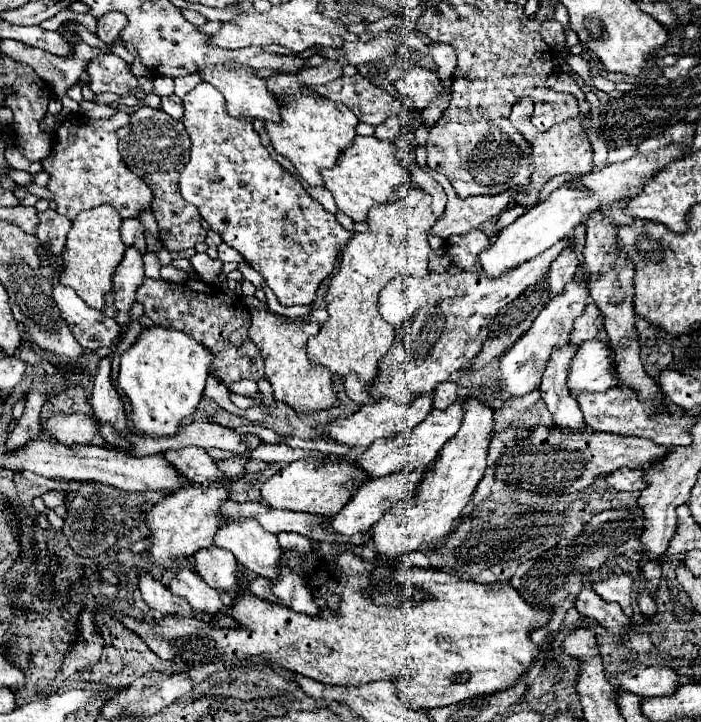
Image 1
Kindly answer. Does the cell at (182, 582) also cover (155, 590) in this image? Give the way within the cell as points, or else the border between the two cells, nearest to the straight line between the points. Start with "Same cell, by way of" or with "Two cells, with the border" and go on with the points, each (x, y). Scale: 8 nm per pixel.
Two cells, with the border (168, 586), (168, 588), (176, 596), (185, 599), (185, 601), (187, 601), (187, 603), (189, 603), (189, 605), (199, 615)

